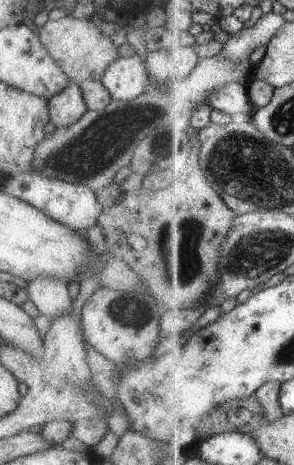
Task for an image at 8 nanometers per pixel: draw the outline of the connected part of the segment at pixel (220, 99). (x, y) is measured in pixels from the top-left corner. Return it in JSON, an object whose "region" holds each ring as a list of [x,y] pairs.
{"region":[[[232,82],[214,90],[208,98],[209,109],[223,111],[234,119],[248,119],[256,111],[250,102],[247,84]]]}

